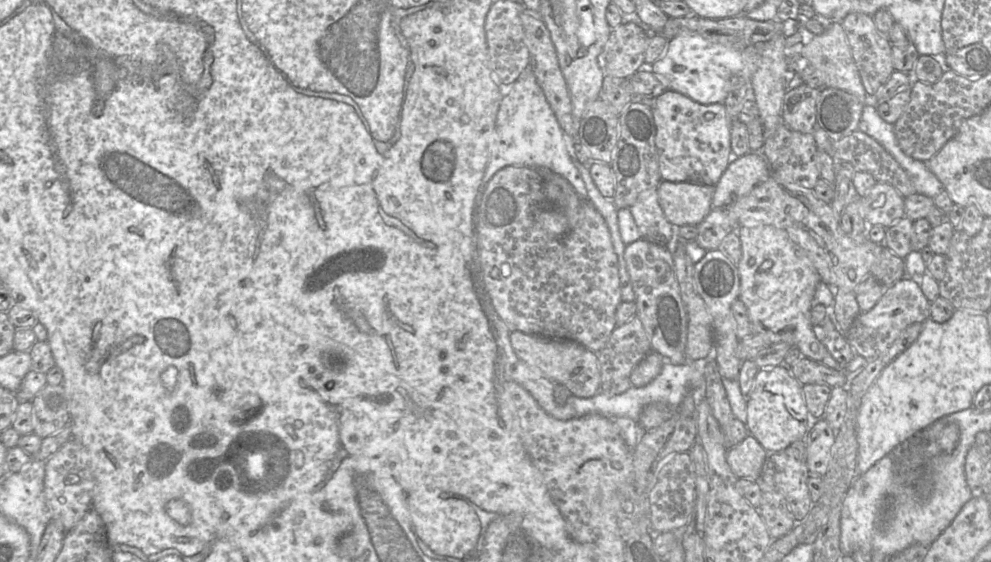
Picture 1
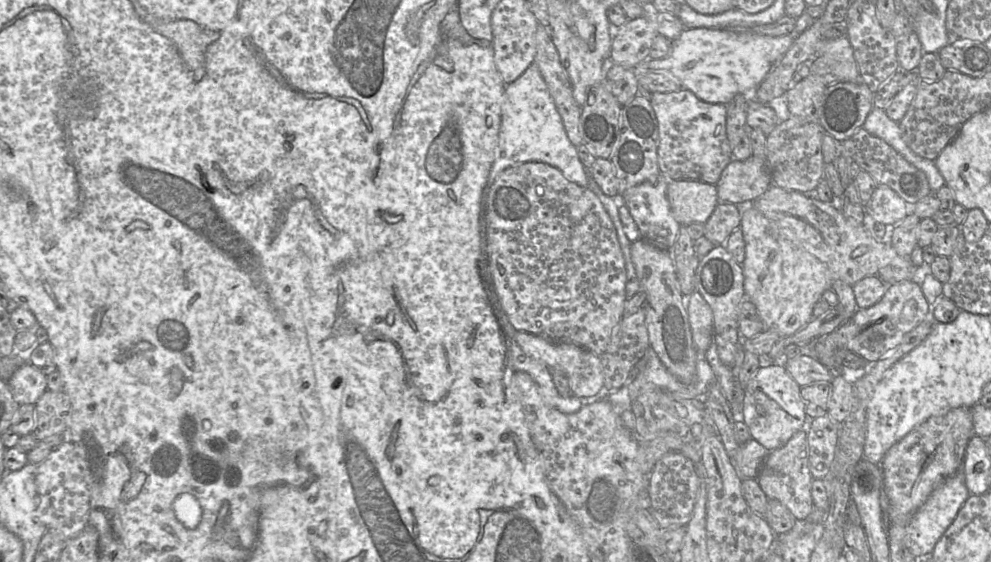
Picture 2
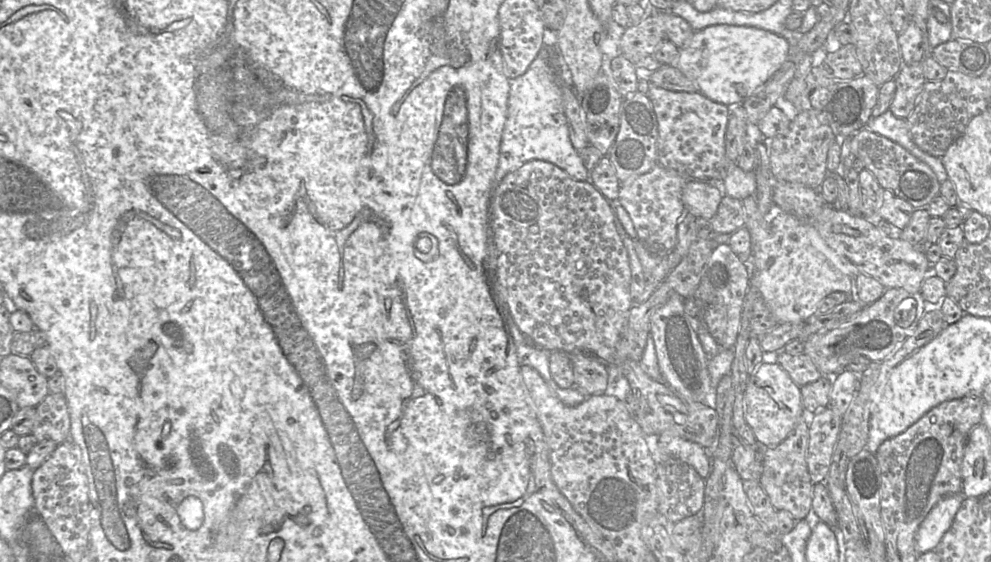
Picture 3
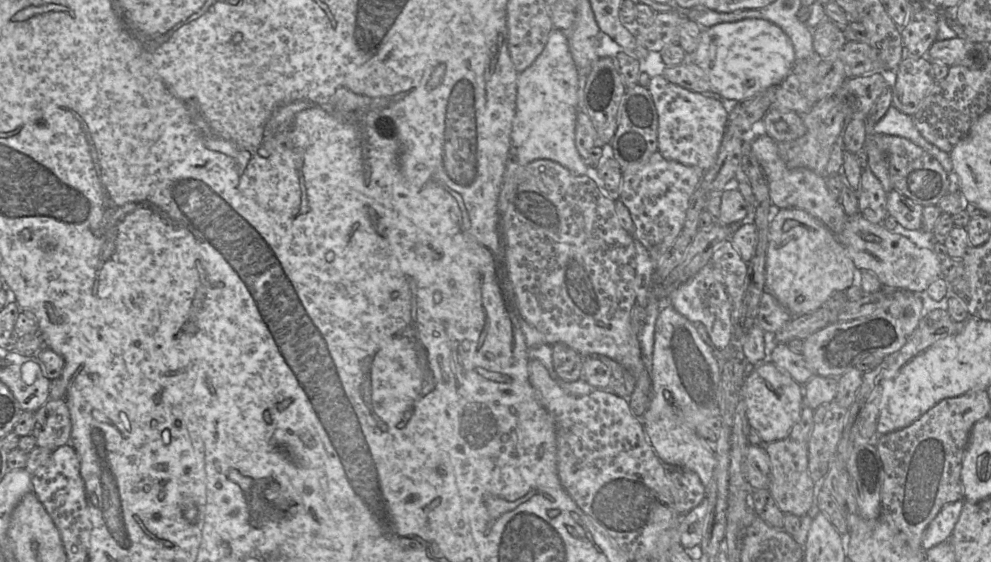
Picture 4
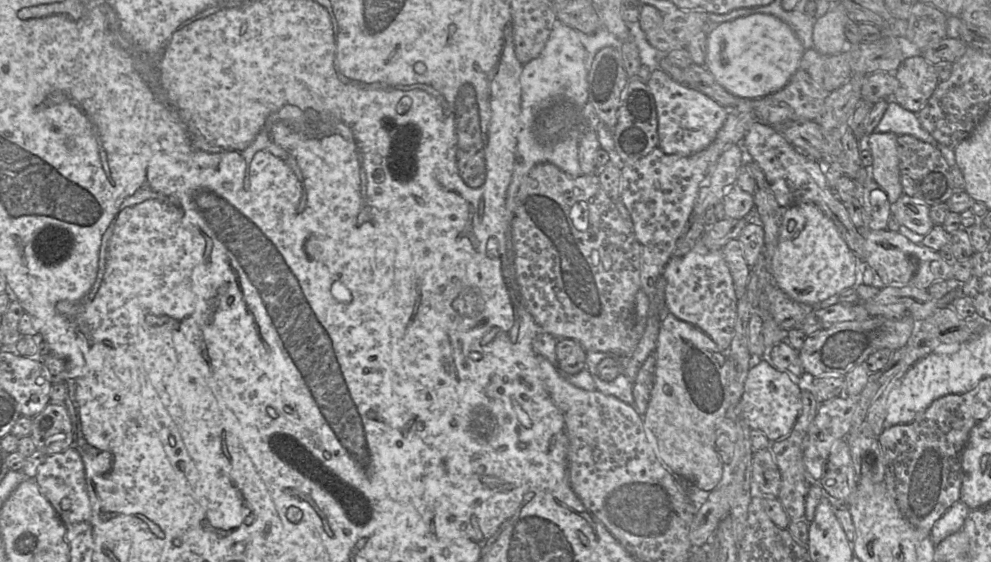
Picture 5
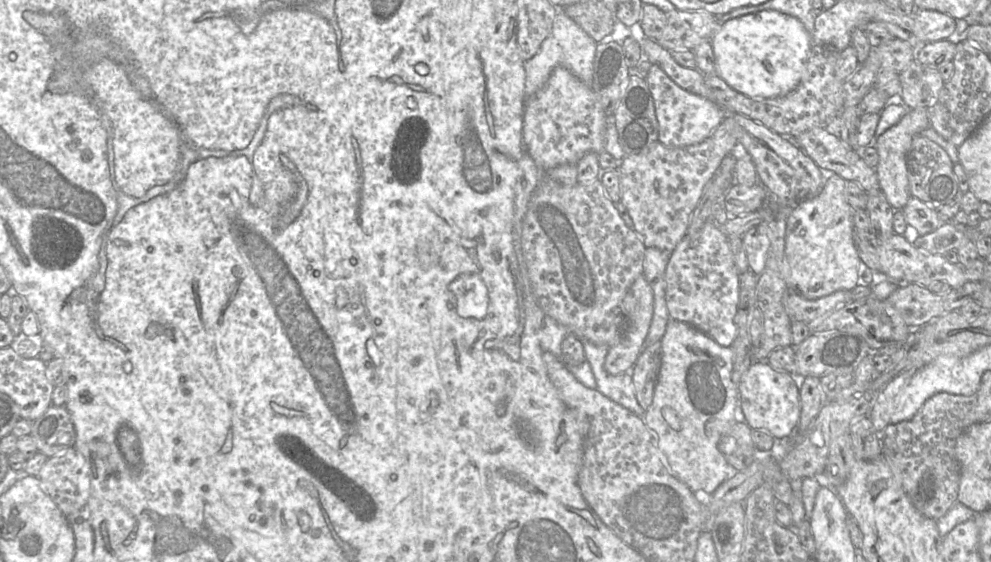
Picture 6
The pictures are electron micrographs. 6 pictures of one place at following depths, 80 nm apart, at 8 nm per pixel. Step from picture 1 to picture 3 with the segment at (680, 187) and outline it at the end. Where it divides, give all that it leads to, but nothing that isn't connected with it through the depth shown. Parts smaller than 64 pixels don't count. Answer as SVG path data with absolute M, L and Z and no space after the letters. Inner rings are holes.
M687 180L682 189L685 210L696 218L711 220L723 196L721 184Z

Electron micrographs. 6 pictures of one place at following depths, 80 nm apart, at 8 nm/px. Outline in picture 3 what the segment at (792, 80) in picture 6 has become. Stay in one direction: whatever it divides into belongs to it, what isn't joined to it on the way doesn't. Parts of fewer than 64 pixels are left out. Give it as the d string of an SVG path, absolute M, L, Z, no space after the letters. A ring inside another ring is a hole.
M713 25L695 31L679 49L678 61L670 66L678 68L707 98L729 108L741 105L742 101L763 86L786 61L790 51L788 41L780 35L755 27L735 25Z

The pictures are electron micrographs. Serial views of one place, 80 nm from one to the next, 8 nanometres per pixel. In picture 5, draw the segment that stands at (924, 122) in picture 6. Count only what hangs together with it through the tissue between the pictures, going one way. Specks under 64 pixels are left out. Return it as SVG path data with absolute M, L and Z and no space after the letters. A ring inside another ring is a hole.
M873 132L868 136L868 147L873 158L871 177L886 192L890 204L895 203L903 194L897 137L892 132Z

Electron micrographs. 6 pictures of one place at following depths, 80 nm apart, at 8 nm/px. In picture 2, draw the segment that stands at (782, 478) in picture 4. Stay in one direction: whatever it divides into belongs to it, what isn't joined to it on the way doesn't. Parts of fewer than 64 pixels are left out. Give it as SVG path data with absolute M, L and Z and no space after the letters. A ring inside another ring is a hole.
M806 428L796 432L782 447L768 452L758 473L757 480L768 499L780 501L797 520L808 518L814 505L811 495L813 478L808 466Z

